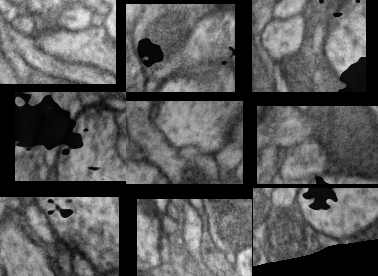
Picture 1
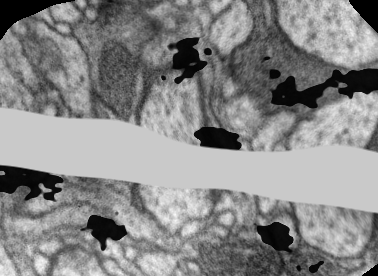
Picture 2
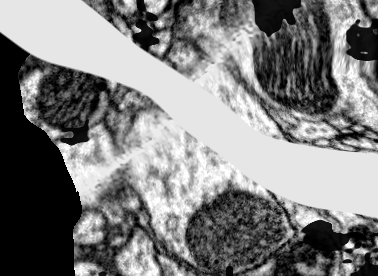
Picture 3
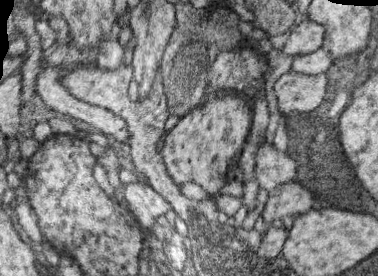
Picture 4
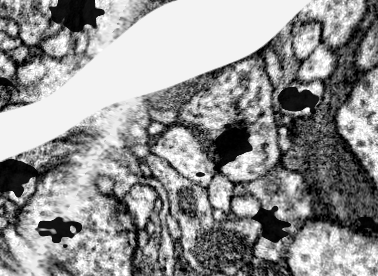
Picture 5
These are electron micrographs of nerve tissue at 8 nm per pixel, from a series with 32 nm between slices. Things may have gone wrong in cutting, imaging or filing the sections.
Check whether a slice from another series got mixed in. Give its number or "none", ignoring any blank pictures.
3

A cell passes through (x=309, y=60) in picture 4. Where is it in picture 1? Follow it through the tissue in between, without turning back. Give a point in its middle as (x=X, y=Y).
(x=294, y=4)

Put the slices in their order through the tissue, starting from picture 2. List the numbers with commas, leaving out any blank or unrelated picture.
2, 4, 1, 5

